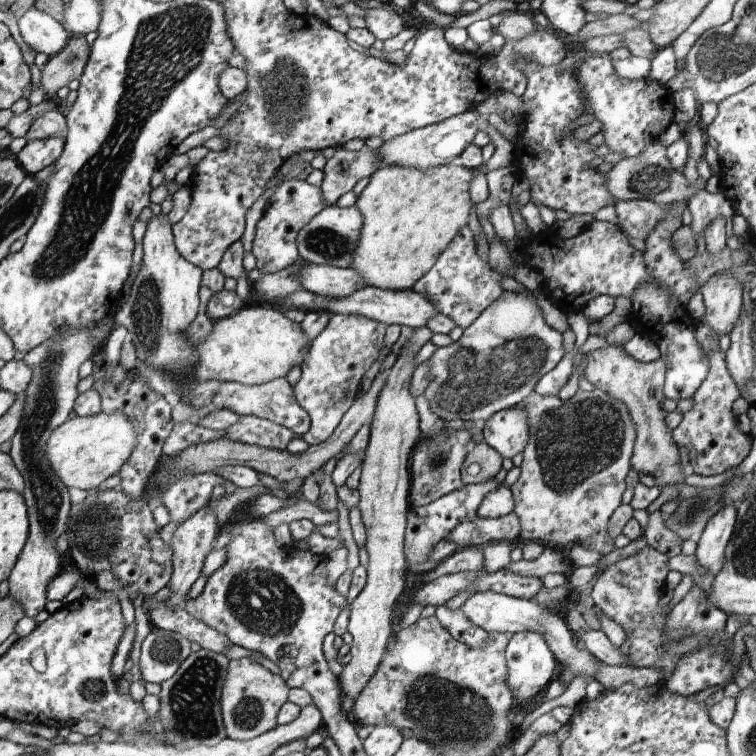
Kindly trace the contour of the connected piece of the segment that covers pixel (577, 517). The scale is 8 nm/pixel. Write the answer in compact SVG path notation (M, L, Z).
M593 389L592 391L581 391L577 393L568 402L560 400L558 397L544 397L538 396L537 392L527 396L521 403L517 404L518 408L526 408L526 412L529 413L529 424L531 425L529 442L525 446L523 451L523 460L521 464L521 473L518 480L512 484L512 494L514 495L515 508L514 512L516 516L520 518L520 524L522 530L520 531L519 538L522 540L539 541L544 545L551 545L556 547L557 545L568 544L570 542L576 542L578 540L587 542L590 544L593 538L592 545L596 547L604 554L609 553L612 550L612 544L614 539L606 538L606 526L608 526L608 520L614 510L622 504L622 494L624 494L624 478L626 474L630 472L630 458L633 458L633 448L636 446L636 425L633 423L633 419L630 416L629 409L625 404L614 400L613 396L608 396L602 389Z

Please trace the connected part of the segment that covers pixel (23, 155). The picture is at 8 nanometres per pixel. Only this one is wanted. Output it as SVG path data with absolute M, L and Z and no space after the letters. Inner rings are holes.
M63 136L34 139L27 141L15 158L28 175L35 176L46 166L56 163L64 154L64 148Z

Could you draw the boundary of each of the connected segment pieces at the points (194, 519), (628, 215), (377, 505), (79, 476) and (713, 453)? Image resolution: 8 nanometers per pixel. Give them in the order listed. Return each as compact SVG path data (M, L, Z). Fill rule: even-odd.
M217 485L212 492L212 500L208 506L200 508L196 511L189 520L184 522L176 532L174 532L173 537L170 540L170 546L173 549L173 574L172 582L168 585L172 588L172 596L167 599L167 604L172 604L173 606L182 607L186 602L186 594L190 590L190 586L198 580L200 576L200 570L202 570L202 565L206 556L213 549L213 545L217 539L217 525L216 525L216 515L211 510L211 506L214 507L217 500L224 493L224 488Z
M653 200L617 201L615 204L618 227L630 238L645 240L661 222L670 205L656 204Z
M406 350L397 355L397 360L387 372L386 384L380 390L376 410L371 424L371 436L362 461L359 480L360 509L366 528L364 537L369 562L367 582L362 592L350 605L347 631L352 634L351 650L344 661L342 692L355 701L360 690L377 674L376 668L387 651L386 644L392 636L392 612L398 598L406 588L405 530L410 510L410 472L408 458L410 452L420 442L423 434L420 414L417 410L417 396L410 392L412 374L416 370L415 359L418 352Z
M104 412L69 418L49 440L49 458L58 476L70 488L96 489L120 472L137 448L139 433L124 412Z
M700 323L695 327L694 336L707 352L710 372L693 396L692 410L684 413L682 422L674 429L674 436L678 436L678 444L690 453L690 471L700 476L714 476L740 466L748 456L751 444L748 434L738 428L737 415L732 412L732 404L741 397L740 391L728 372L725 352L720 349L716 334L710 326Z

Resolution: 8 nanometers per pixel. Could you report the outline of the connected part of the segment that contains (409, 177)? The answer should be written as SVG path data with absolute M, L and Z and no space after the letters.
M480 116L478 129L488 134L495 148L491 158L478 168L464 168L454 162L424 169L388 164L378 167L369 177L355 202L365 218L365 228L351 267L364 276L366 287L410 290L435 267L449 244L464 229L464 224L468 224L472 208L468 184L474 176L511 165L516 154L515 144L490 125L485 116Z

